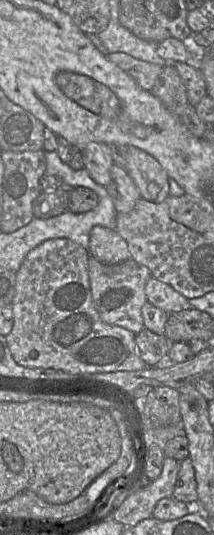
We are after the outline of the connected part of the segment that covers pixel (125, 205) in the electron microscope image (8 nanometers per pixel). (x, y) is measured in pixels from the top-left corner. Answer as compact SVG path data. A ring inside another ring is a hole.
M113 164L110 170L111 180L105 187L117 213L131 212L141 198L138 188L125 169Z

